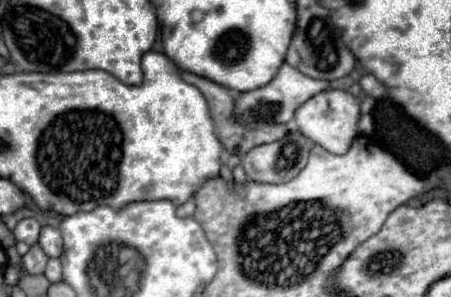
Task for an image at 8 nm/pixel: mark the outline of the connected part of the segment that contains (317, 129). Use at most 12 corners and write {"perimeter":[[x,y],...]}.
{"perimeter":[[341,89],[297,107],[295,125],[341,155],[357,137],[359,103]]}

